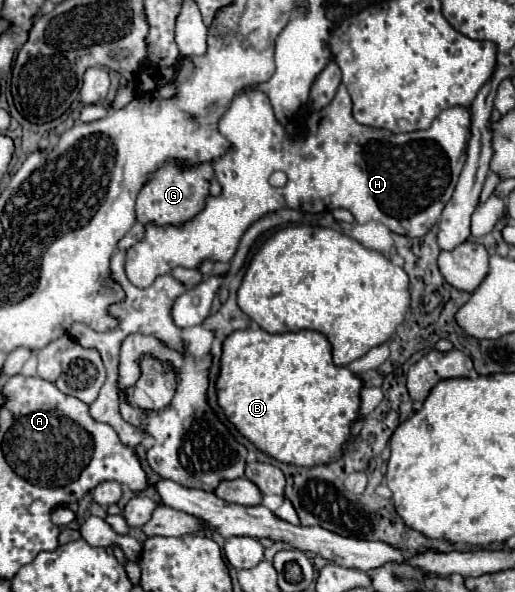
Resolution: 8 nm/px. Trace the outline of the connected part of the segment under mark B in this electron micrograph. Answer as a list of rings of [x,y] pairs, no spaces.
[[[236,330],[222,344],[220,374],[216,380],[218,406],[236,430],[258,450],[278,462],[296,466],[318,466],[340,458],[350,426],[358,418],[362,380],[344,366],[332,362],[332,346],[324,334],[314,330],[268,334],[264,330]]]

